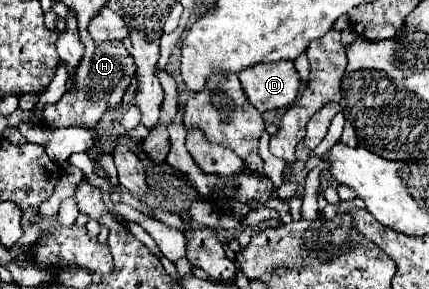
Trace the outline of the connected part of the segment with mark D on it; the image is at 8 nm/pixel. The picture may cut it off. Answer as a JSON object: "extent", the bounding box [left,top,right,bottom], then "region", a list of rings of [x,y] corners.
{"extent":[238,60,300,112],"region":[[[290,60],[256,64],[238,74],[248,102],[260,112],[290,106],[300,90],[300,78]]]}

